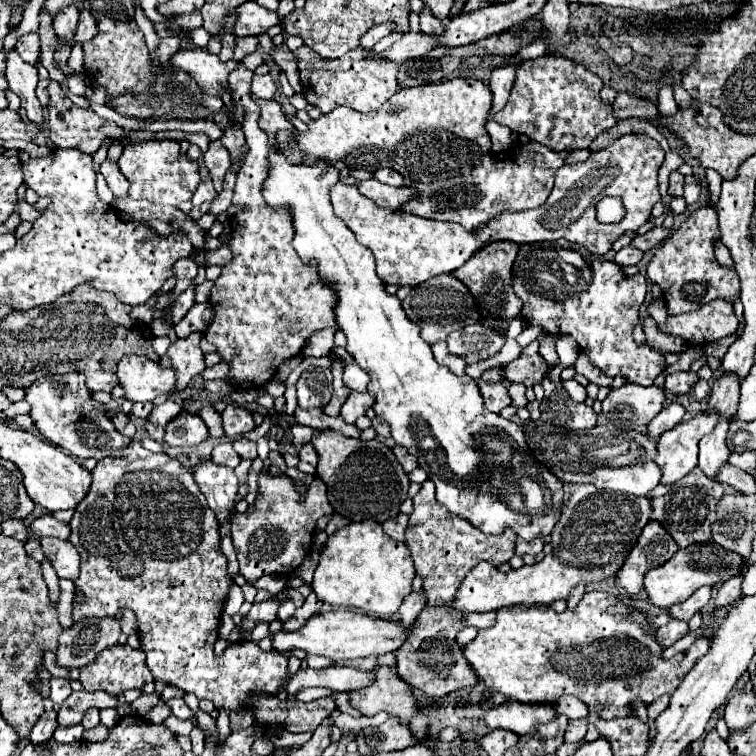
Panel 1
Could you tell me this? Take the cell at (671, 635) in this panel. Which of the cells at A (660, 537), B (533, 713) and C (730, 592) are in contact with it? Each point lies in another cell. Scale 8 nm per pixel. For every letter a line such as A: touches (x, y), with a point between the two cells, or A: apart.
A: apart
B: apart
C: apart

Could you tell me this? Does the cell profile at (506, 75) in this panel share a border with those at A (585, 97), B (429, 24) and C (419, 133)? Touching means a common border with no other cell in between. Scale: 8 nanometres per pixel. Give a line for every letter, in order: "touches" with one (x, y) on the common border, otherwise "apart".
A: touches (509, 93)
B: apart
C: touches (491, 99)

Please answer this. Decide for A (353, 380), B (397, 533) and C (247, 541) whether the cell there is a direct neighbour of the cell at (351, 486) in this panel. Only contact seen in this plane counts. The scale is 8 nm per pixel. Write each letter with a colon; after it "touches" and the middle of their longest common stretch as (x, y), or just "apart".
A: apart
B: touches (391, 519)
C: touches (326, 492)

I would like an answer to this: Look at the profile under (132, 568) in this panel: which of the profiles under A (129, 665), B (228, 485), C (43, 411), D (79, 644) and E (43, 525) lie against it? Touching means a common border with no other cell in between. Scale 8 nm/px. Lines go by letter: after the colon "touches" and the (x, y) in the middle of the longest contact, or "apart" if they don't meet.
A: touches (147, 665)
B: touches (205, 498)
C: touches (116, 457)
D: touches (94, 619)
E: touches (70, 530)

